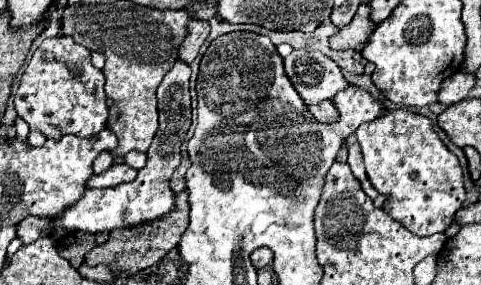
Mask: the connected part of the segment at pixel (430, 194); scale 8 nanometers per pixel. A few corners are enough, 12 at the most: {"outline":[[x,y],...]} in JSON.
{"outline":[[405,108],[355,136],[383,210],[415,236],[465,202],[459,158]]}

